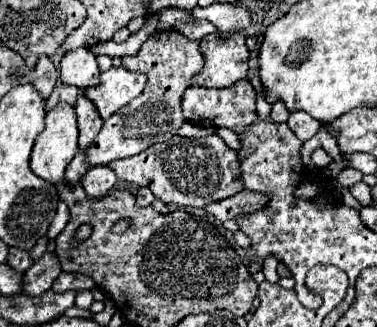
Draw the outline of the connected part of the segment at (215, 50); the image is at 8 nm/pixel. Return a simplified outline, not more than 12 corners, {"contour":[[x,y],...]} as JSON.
{"contour":[[242,33],[206,35],[206,59],[192,79],[228,87],[248,73]]}

